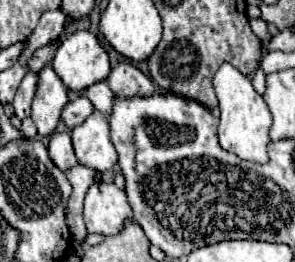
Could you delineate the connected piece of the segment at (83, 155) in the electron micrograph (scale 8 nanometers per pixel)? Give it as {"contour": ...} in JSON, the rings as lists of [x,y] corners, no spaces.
{"contour":[[[100,112],[90,114],[84,124],[72,130],[72,146],[78,164],[96,172],[106,172],[118,162],[118,154],[110,142],[108,118],[100,116]]]}

